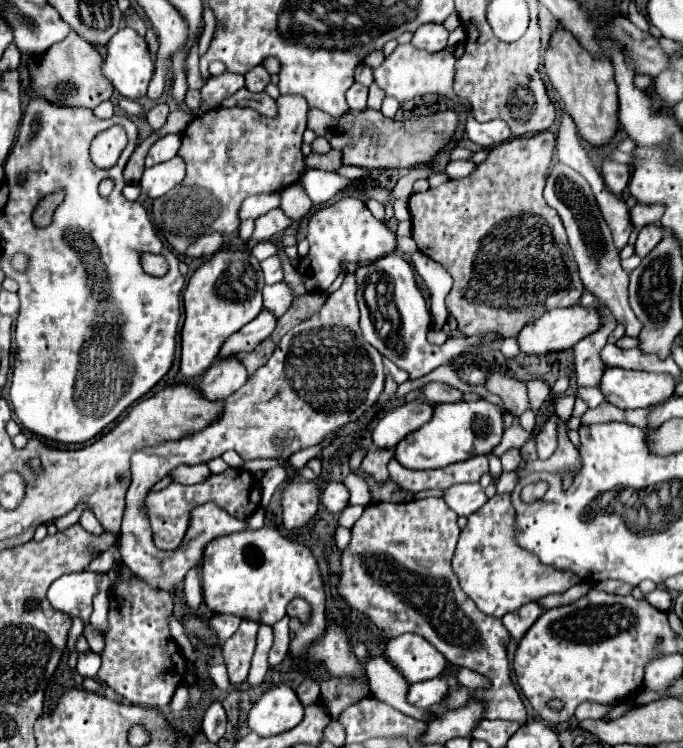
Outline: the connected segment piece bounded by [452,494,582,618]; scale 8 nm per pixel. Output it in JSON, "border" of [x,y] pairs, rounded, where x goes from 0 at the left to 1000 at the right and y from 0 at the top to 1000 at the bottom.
{"border":[[[726,660],[700,684],[685,690],[682,706],[673,711],[662,759],[671,767],[673,786],[697,805],[697,810],[726,826],[758,816],[764,807],[785,805],[794,797],[829,791],[835,783],[852,778],[837,765],[811,765],[799,759],[779,738],[753,727],[753,679],[747,660]]]}

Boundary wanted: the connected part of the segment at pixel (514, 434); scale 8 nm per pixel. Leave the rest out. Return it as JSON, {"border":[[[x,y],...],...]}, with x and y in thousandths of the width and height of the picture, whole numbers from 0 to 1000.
{"border":[[[753,556],[750,570],[738,575],[735,594],[729,594],[729,599],[723,599],[723,604],[726,604],[726,607],[735,607],[735,604],[741,604],[741,602],[747,602],[747,599],[758,599],[758,602],[761,602],[761,599],[776,588],[776,583],[779,583],[779,580],[770,578],[770,575],[761,570],[758,556]]]}

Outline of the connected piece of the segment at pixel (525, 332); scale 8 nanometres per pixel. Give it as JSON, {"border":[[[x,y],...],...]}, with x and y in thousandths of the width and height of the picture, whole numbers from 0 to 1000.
{"border":[[[840,409],[840,412],[823,412],[823,414],[811,414],[811,417],[799,417],[796,422],[791,422],[788,428],[782,428],[779,433],[770,433],[755,455],[758,463],[767,473],[805,473],[805,471],[820,471],[820,468],[832,468],[837,465],[846,455],[852,455],[852,449],[861,449],[864,444],[870,444],[870,439],[876,439],[876,433],[881,433],[881,428],[873,422],[876,417],[858,414],[852,409]]]}

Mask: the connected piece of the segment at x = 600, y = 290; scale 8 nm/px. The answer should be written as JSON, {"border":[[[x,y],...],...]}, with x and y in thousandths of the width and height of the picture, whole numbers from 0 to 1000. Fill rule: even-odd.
{"border":[[[811,219],[802,227],[796,265],[799,265],[802,275],[811,278],[826,297],[840,345],[843,345],[846,358],[849,358],[849,372],[855,377],[855,385],[864,388],[890,412],[896,412],[902,428],[917,436],[919,449],[934,449],[940,441],[940,433],[928,422],[928,417],[919,406],[919,366],[908,356],[908,342],[905,342],[905,334],[896,324],[893,305],[884,297],[881,283],[876,278],[876,270],[864,254],[864,249],[858,246],[858,241],[846,230],[840,230],[837,225],[832,225],[826,219]]]}

